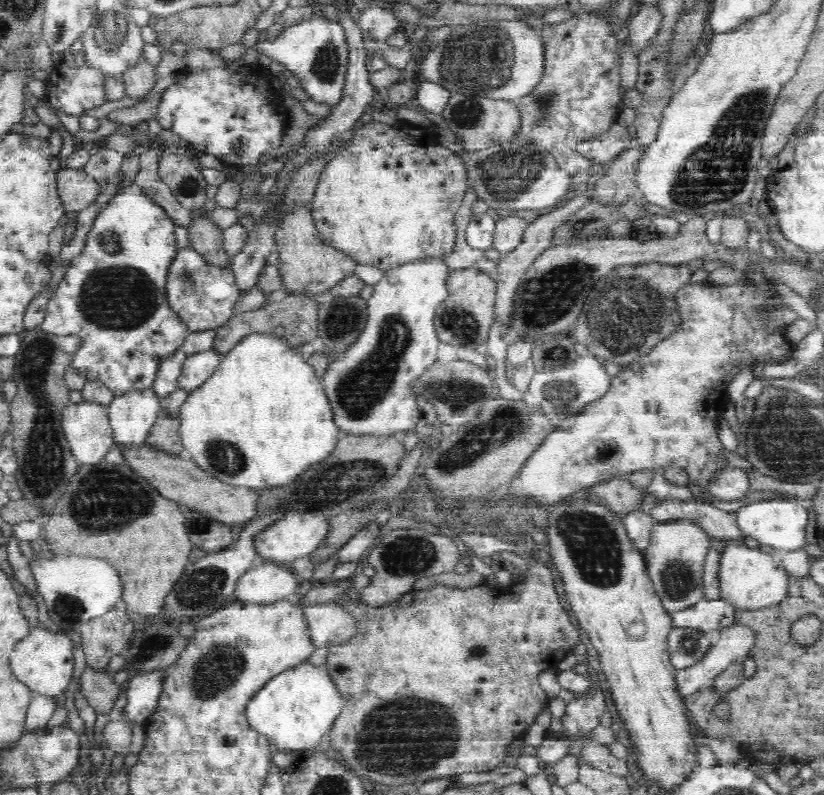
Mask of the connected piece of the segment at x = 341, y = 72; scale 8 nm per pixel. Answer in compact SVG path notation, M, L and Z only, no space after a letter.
M323 15L302 20L286 28L280 36L274 35L265 42L257 42L258 53L266 54L294 73L294 81L311 96L310 101L328 104L331 109L339 105L346 90L349 47L342 25Z

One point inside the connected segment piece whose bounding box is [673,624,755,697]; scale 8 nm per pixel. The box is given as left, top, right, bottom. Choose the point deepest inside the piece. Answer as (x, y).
(735, 642)

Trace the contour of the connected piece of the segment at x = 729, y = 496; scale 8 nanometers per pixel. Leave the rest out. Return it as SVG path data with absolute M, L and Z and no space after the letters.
M738 468L721 473L707 488L714 498L724 501L739 501L750 494L748 476Z

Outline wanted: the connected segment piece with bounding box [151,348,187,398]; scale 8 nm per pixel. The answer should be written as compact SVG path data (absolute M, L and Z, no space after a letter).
M179 348L161 359L159 372L156 373L155 381L151 387L158 397L166 397L179 387L178 379L182 375L182 367L186 357L186 353Z

